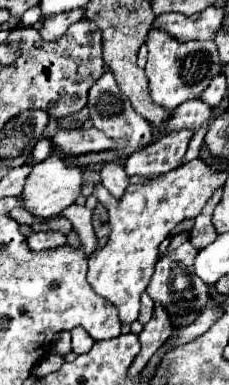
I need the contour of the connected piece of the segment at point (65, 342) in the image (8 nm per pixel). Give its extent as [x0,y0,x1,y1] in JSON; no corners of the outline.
[53,330,71,356]

